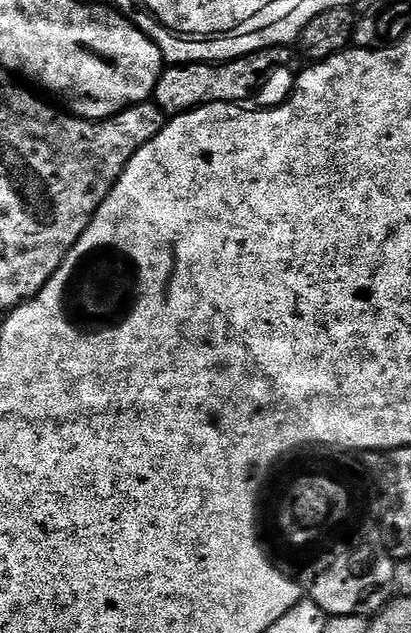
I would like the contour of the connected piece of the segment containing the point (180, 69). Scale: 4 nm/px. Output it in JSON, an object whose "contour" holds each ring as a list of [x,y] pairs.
{"contour":[[[275,45],[262,51],[254,51],[245,57],[219,63],[190,63],[168,65],[160,74],[154,94],[154,104],[166,115],[188,113],[199,105],[214,103],[248,103],[252,96],[275,75],[276,69],[284,69],[295,63],[298,53],[288,45]]]}

